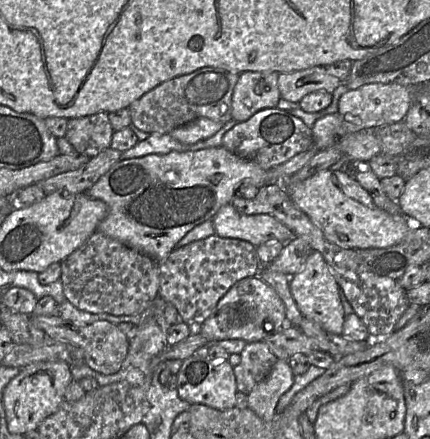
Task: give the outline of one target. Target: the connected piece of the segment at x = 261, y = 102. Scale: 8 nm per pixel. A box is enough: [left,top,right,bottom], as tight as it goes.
[231,71,281,122]

